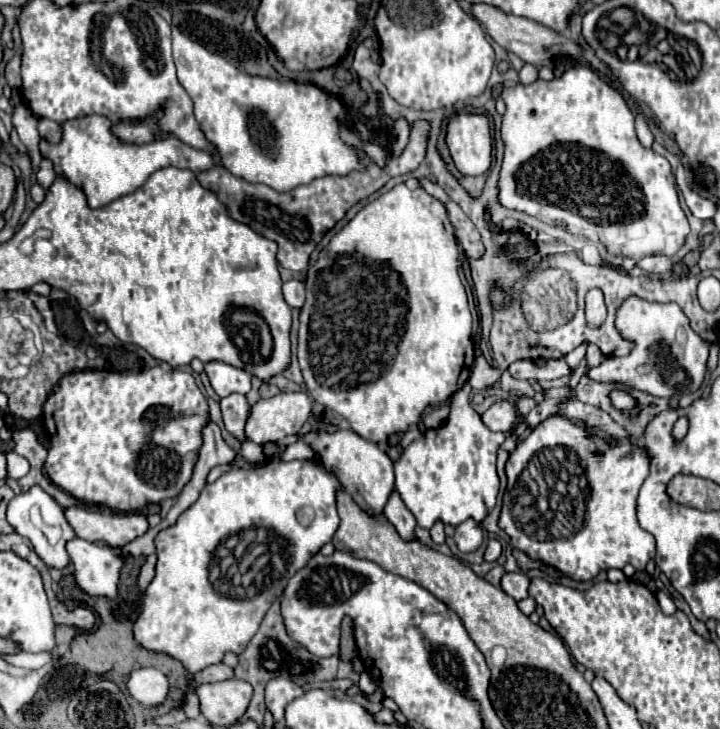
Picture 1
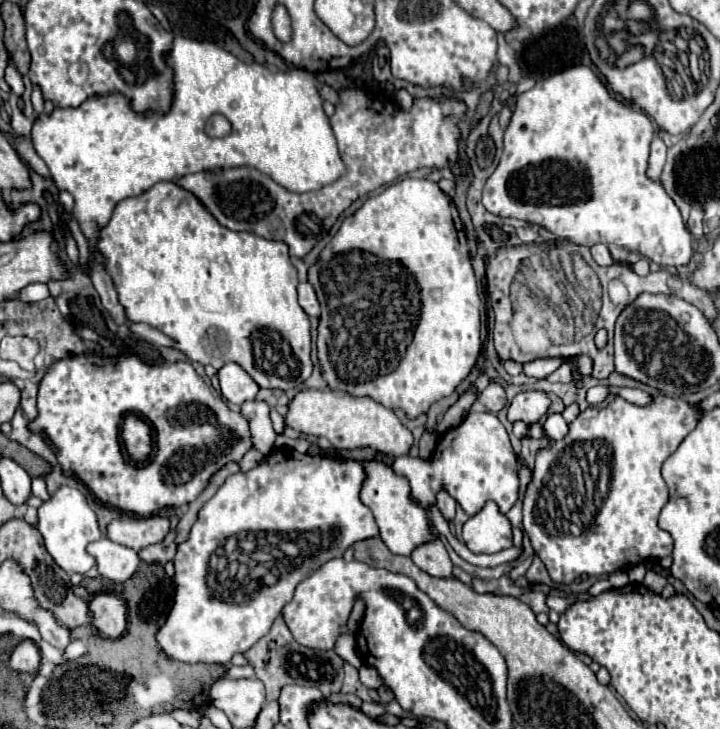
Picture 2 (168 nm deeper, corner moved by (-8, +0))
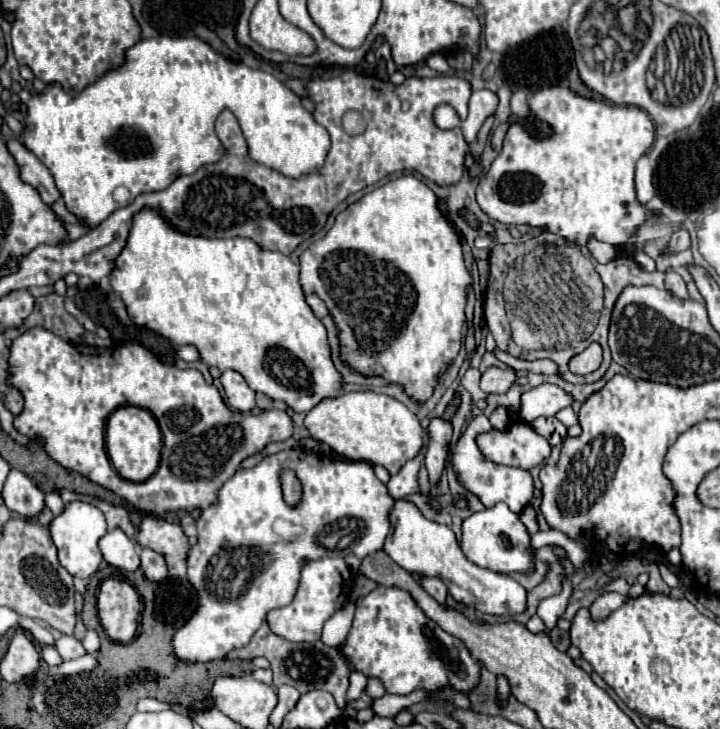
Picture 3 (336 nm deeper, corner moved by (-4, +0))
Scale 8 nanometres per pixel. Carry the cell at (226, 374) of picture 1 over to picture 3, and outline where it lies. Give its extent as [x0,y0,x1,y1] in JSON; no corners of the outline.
[221,370,255,412]

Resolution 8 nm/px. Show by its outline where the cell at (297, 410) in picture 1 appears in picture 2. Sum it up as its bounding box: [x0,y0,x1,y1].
[285,390,413,458]

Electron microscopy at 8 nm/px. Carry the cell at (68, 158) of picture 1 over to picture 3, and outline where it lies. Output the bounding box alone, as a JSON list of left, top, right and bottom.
[21,36,331,226]

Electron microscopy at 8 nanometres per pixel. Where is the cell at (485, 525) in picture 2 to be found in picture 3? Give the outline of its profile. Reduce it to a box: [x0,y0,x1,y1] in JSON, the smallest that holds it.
[461,502,535,574]

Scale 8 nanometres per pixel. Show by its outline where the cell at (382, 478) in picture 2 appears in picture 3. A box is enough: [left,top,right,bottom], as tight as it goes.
[383,500,527,616]

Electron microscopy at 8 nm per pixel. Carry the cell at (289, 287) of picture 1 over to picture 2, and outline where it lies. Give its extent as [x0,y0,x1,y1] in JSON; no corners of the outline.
[297,282,319,316]

